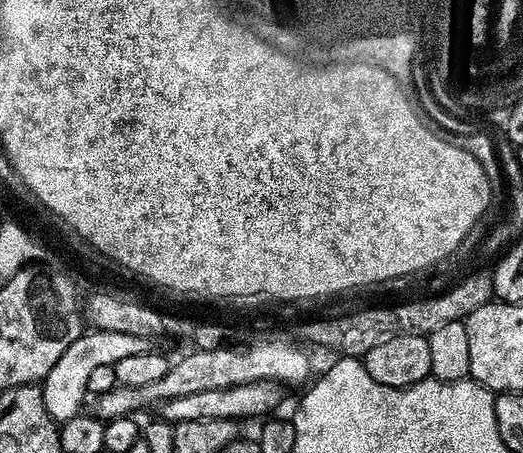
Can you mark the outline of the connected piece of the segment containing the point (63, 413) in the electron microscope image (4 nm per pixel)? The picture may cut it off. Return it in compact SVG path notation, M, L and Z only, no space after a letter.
M92 329L87 332L81 332L74 339L74 343L70 343L70 347L62 351L58 363L50 367L50 371L42 382L46 411L57 423L74 419L74 415L82 412L83 405L80 404L83 403L84 397L89 396L88 384L94 367L116 365L118 359L127 359L129 355L142 355L150 349L150 342L146 339L138 339L138 335L125 335L119 331L102 331L101 329Z

